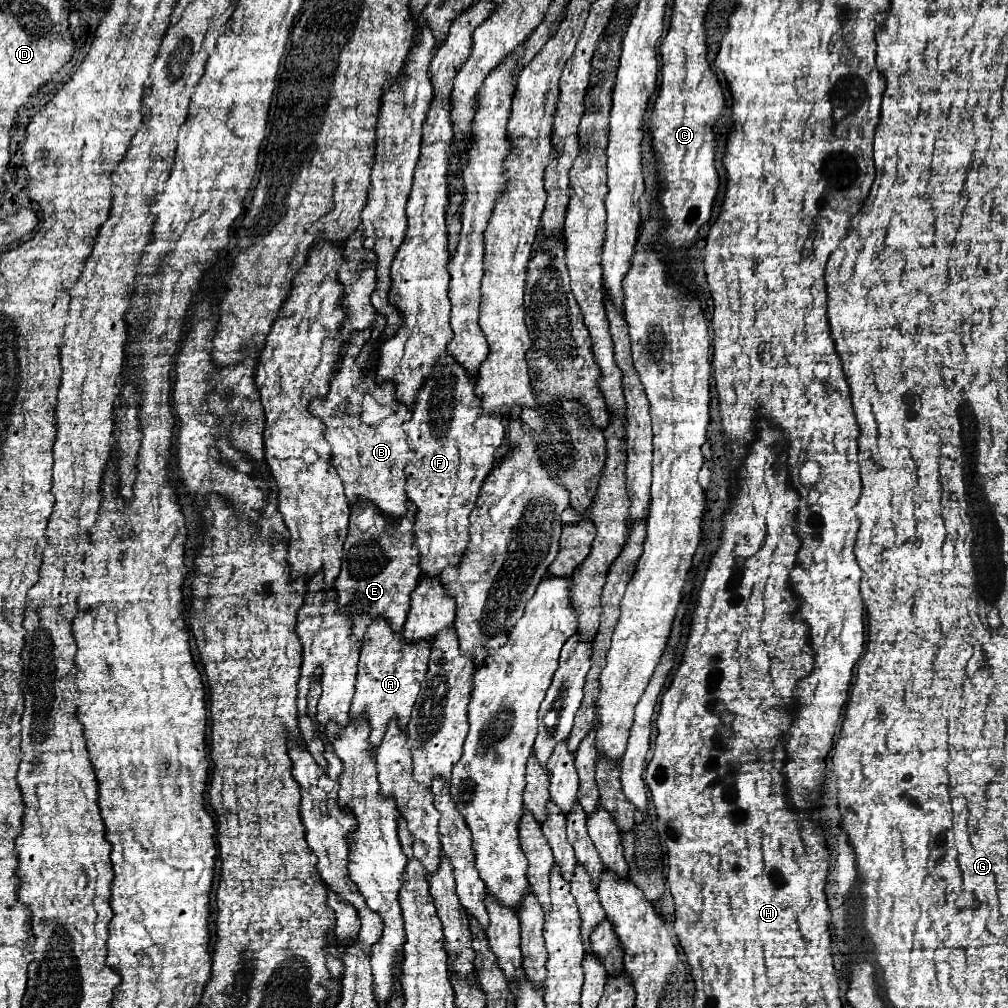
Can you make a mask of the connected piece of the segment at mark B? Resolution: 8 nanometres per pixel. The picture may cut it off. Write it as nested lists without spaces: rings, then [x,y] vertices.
[[[370,329],[352,333],[350,349],[340,361],[336,375],[330,379],[328,395],[322,401],[316,397],[316,401],[310,403],[310,411],[326,425],[326,441],[332,447],[332,465],[344,483],[350,505],[364,497],[376,503],[384,515],[400,519],[408,501],[404,467],[412,459],[412,449],[408,447],[408,437],[402,425],[414,415],[414,411],[410,413],[396,401],[394,383],[388,381],[378,385],[372,371],[362,375],[362,369],[354,359],[368,341]]]

